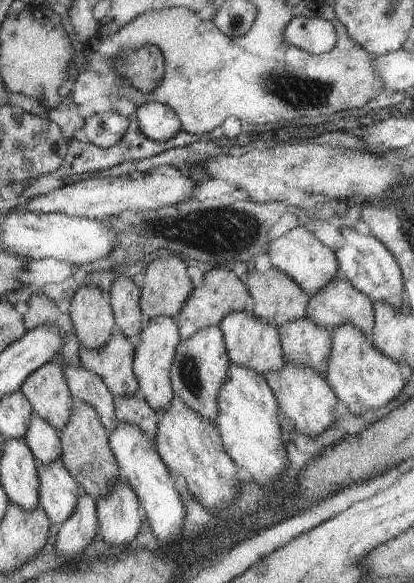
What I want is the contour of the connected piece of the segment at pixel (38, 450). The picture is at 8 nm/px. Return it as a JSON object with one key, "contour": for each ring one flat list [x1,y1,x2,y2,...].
{"contour":[[35,412,31,414,31,422,27,426,24,440,33,456,43,466,49,466,51,462,55,462,61,456,61,441,58,431]]}

